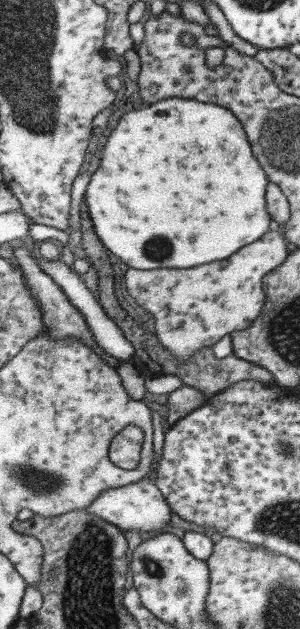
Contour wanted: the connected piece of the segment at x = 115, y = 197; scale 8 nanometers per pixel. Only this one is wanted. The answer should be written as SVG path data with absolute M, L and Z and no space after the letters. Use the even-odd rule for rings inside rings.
M174 97L123 115L105 145L101 169L93 175L84 199L101 241L130 268L189 269L227 259L270 232L273 219L265 201L267 185L267 173L255 159L241 121L229 109Z

